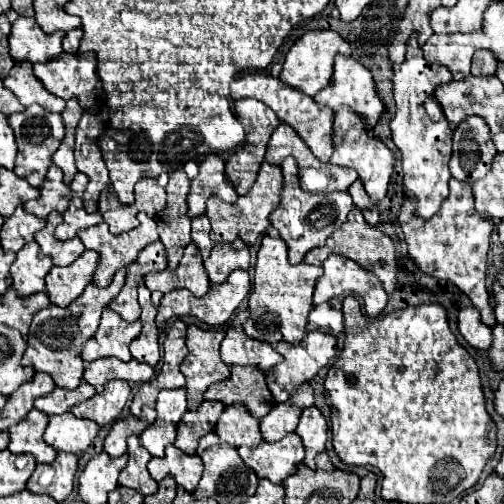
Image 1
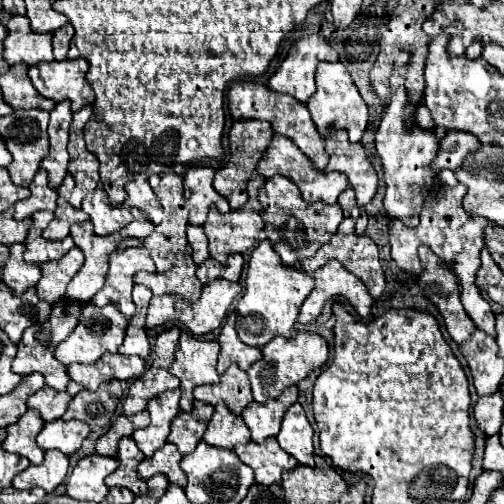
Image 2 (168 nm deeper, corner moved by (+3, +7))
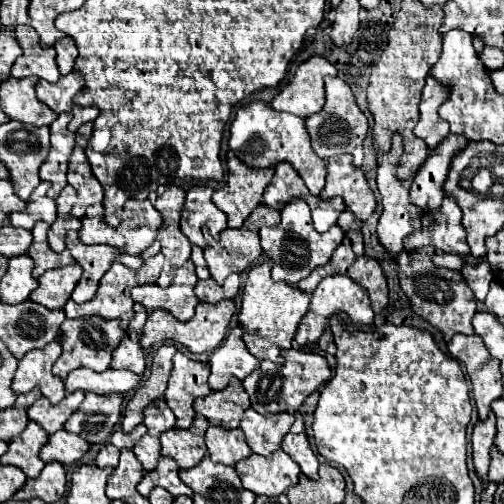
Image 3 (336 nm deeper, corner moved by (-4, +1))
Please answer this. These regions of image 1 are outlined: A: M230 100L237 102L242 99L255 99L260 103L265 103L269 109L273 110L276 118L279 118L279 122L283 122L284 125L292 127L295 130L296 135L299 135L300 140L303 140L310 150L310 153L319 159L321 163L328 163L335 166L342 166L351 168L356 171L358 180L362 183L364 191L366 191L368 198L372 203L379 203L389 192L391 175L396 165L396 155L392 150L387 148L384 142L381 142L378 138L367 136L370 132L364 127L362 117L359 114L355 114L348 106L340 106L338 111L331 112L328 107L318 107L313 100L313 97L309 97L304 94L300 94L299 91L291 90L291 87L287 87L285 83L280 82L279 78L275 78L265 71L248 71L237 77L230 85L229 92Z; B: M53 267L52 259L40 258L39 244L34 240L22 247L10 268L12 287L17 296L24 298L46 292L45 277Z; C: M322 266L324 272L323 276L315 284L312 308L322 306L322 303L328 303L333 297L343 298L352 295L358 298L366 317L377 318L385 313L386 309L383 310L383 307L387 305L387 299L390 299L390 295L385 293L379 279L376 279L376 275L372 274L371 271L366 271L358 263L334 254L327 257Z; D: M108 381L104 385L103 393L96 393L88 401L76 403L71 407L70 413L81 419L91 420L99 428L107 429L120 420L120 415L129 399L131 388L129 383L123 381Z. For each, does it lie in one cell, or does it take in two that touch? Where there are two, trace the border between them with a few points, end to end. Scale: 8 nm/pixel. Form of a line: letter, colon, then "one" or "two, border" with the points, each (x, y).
A: two, border (334, 112), (331, 127), (333, 151), (329, 158), (330, 161)
B: one
C: one
D: one

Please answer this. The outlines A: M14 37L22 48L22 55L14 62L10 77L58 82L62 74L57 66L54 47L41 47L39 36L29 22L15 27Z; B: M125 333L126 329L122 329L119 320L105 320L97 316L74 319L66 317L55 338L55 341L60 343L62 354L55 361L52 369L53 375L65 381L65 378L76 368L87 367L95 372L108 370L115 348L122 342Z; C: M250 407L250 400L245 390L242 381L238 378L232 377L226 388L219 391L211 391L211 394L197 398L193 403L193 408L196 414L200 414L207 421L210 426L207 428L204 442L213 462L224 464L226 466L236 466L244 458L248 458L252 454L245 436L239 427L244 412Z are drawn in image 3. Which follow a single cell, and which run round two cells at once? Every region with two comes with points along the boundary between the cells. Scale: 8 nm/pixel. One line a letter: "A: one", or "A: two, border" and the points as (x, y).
A: one
B: one
C: two, border (210, 425), (219, 425), (225, 429), (237, 427)

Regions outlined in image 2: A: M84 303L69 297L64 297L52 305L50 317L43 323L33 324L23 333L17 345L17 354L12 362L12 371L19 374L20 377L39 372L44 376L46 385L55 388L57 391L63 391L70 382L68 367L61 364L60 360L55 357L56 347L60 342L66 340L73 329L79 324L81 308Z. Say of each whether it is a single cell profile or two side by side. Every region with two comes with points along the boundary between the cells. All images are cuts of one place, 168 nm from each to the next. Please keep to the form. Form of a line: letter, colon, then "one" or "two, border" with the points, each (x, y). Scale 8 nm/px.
A: one

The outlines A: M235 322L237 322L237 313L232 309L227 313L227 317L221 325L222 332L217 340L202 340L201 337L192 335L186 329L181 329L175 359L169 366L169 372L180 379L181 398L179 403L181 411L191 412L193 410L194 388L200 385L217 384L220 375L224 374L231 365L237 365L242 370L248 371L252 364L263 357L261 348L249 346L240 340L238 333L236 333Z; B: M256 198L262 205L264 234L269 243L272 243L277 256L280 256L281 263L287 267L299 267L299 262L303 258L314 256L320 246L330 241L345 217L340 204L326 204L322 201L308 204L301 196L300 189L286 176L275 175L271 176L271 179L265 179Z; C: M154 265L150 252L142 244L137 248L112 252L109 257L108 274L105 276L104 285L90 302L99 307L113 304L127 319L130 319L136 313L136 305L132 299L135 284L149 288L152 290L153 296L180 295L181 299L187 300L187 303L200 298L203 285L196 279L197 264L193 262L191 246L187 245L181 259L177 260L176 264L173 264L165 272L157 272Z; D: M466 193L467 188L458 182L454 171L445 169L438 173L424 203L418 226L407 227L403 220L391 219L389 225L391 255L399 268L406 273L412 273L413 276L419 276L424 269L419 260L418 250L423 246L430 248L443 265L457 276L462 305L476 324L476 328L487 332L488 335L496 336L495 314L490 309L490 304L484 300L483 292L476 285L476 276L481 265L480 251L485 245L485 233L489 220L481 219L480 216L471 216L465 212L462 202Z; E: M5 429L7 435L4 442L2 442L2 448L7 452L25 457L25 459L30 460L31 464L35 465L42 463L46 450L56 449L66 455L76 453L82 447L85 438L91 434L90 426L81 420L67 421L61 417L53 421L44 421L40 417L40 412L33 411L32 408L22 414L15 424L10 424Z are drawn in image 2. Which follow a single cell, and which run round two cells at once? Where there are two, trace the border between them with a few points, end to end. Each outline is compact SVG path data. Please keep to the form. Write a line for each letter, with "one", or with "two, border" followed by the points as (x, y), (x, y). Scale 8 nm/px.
A: two, border (216, 341), (219, 343), (216, 368), (220, 374)
B: one
C: two, border (156, 272), (138, 271), (133, 276), (135, 283)
D: one
E: two, border (45, 421), (35, 437), (35, 442), (44, 451)

